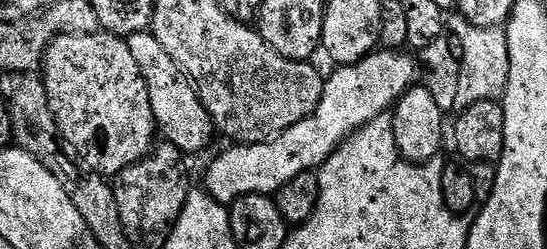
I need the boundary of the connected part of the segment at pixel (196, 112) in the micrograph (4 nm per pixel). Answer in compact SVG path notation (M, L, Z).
M152 32L128 35L127 41L135 64L139 64L143 72L143 80L147 84L151 100L151 112L157 121L156 129L160 137L162 134L165 137L162 139L182 155L197 154L200 150L207 149L209 141L212 140L213 134L215 135L215 127L185 71L179 64L175 64L175 60L171 60L171 56L167 56L163 44L155 40Z

